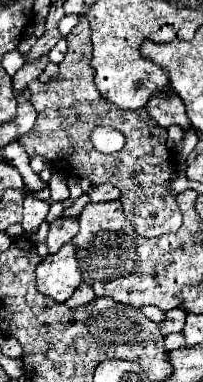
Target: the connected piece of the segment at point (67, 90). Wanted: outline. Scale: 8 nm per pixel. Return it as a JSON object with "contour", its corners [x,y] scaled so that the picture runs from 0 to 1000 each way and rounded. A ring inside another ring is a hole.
{"contour":[[[419,42],[320,99],[340,110],[340,131],[291,168],[291,199],[222,220],[192,209],[143,220],[153,272],[182,288],[182,319],[153,346],[94,361],[94,377],[133,393],[143,414],[202,408],[271,445],[320,445],[330,461],[389,471],[419,466],[448,487],[547,482],[586,492],[616,571],[645,592],[665,592],[685,618],[754,623],[783,613],[872,607],[901,576],[862,513],[823,497],[823,471],[862,440],[862,419],[813,382],[823,340],[773,330],[724,288],[586,288],[468,236],[448,188],[448,79]],[[507,325],[557,330],[616,356],[606,393],[507,403],[458,387],[448,346]]]}

